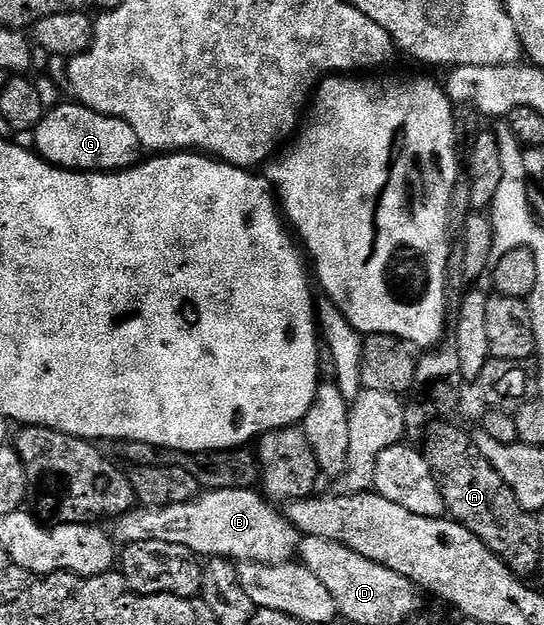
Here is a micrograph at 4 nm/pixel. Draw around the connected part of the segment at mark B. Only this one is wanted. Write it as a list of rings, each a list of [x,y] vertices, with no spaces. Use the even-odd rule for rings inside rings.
[[[255,489],[209,490],[201,493],[201,498],[196,496],[187,502],[136,508],[117,521],[120,523],[116,526],[114,538],[120,544],[145,542],[151,538],[166,540],[166,544],[182,544],[190,548],[193,554],[208,560],[227,558],[237,563],[266,564],[293,561],[300,549],[302,535],[271,501],[256,493]]]

